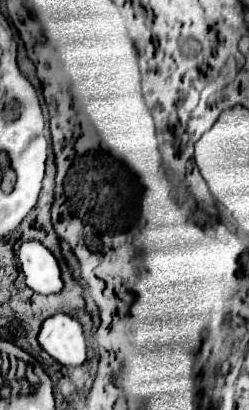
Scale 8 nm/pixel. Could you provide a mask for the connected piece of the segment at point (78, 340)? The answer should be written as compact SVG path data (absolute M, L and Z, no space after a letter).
M54 314L42 322L38 344L64 366L80 366L86 360L86 340L82 324L68 314Z

